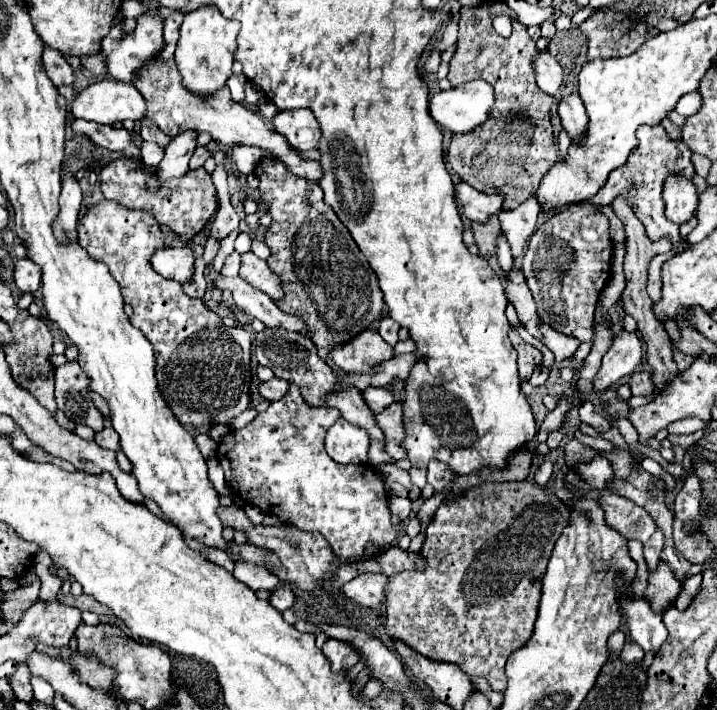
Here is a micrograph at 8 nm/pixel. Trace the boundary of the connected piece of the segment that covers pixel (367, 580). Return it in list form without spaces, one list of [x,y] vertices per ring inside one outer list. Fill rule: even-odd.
[[[360,574],[342,586],[342,592],[360,606],[378,608],[384,600],[384,588],[388,578],[384,574]]]

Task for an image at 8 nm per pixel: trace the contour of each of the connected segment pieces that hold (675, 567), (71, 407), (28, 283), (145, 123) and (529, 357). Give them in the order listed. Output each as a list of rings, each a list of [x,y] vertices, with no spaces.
[[[666,546],[666,550],[670,550],[670,552],[664,552],[662,554],[662,560],[672,568],[672,572],[674,572],[674,576],[678,578],[678,580],[682,580],[686,574],[688,574],[688,570],[690,570],[690,562],[684,558],[684,556],[680,556],[680,554],[674,554],[674,548],[668,548]]]
[[[66,362],[64,366],[54,368],[56,378],[56,402],[58,408],[76,424],[86,424],[94,432],[104,428],[104,416],[96,410],[90,400],[90,378],[78,362]]]
[[[28,258],[24,260],[16,260],[16,268],[14,268],[14,284],[20,292],[30,292],[34,294],[40,288],[40,278],[42,278],[42,270],[38,268],[38,264],[30,262]]]
[[[144,116],[142,120],[140,120],[140,136],[142,136],[142,140],[148,140],[148,142],[156,142],[156,144],[160,144],[160,146],[166,146],[166,144],[170,144],[170,136],[166,136],[160,128],[158,128],[158,124],[154,124],[154,120],[150,120],[148,116]]]
[[[510,330],[510,342],[514,344],[514,350],[518,352],[518,370],[520,370],[520,378],[526,380],[526,378],[530,378],[532,370],[542,362],[542,354],[540,354],[534,346],[526,344],[526,342],[518,336],[518,332],[514,332],[514,330]]]

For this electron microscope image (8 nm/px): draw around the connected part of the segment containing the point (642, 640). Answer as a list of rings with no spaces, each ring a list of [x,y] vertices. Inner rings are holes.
[[[630,594],[626,596],[626,600],[622,600],[622,614],[628,622],[634,642],[638,642],[644,652],[658,652],[668,638],[668,630],[662,622],[662,616],[658,616],[658,612],[650,608],[650,602],[644,596],[636,598]]]

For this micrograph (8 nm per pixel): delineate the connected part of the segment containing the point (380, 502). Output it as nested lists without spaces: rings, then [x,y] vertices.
[[[292,384],[282,400],[270,402],[268,410],[256,416],[246,428],[232,430],[218,446],[218,462],[224,468],[226,482],[230,488],[248,504],[256,504],[264,514],[276,514],[280,520],[294,524],[302,530],[320,532],[332,552],[340,560],[360,560],[366,546],[372,544],[376,548],[388,548],[396,542],[402,532],[402,526],[393,526],[388,510],[388,496],[384,492],[384,482],[376,476],[376,472],[366,464],[338,464],[334,462],[326,450],[322,436],[326,430],[340,418],[338,408],[314,408],[310,404],[296,404],[296,386]]]

